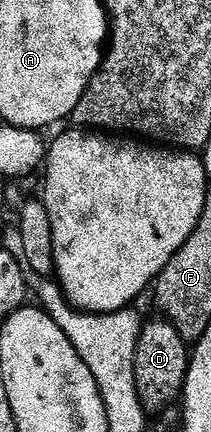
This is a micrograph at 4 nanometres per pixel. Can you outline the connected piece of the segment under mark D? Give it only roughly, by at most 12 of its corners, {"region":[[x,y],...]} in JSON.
{"region":[[168,319],[139,332],[135,384],[143,410],[178,404],[189,343]]}

